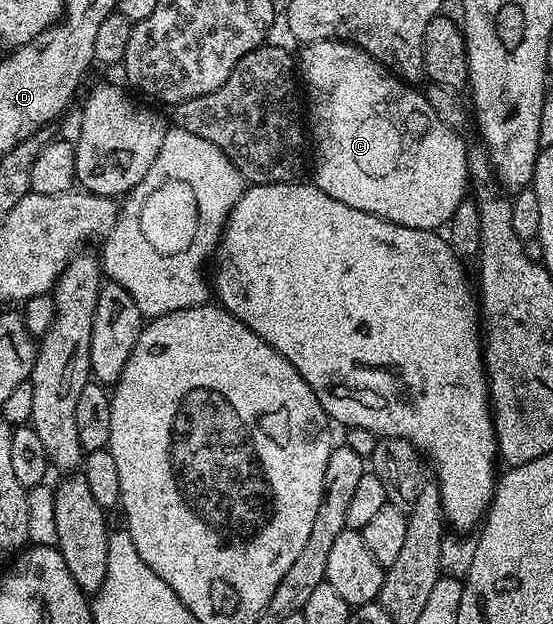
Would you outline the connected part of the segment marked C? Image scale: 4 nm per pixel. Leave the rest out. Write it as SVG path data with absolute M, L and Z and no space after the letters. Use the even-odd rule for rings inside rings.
M315 41L304 45L301 50L301 53L298 53L298 77L302 82L303 92L306 94L306 113L310 118L310 141L311 144L312 141L316 144L315 185L322 191L326 191L330 199L338 199L338 203L346 203L346 207L358 207L358 211L366 211L370 215L381 217L390 223L398 223L402 227L436 231L441 228L439 225L447 226L452 220L454 211L458 211L458 207L466 200L466 194L470 189L468 145L460 138L461 134L457 130L446 127L442 119L434 115L434 107L430 107L427 96L421 90L419 93L419 88L401 80L382 62L376 61L358 46L349 45L347 41Z

